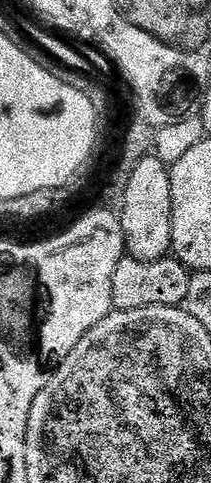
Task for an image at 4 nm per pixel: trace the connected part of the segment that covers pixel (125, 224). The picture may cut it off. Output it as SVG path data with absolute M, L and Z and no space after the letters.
M148 156L142 158L133 168L133 176L129 176L129 184L125 188L123 207L117 211L119 223L123 229L123 244L126 253L137 260L153 262L168 257L172 253L173 220L171 219L171 172L168 163L160 158Z

